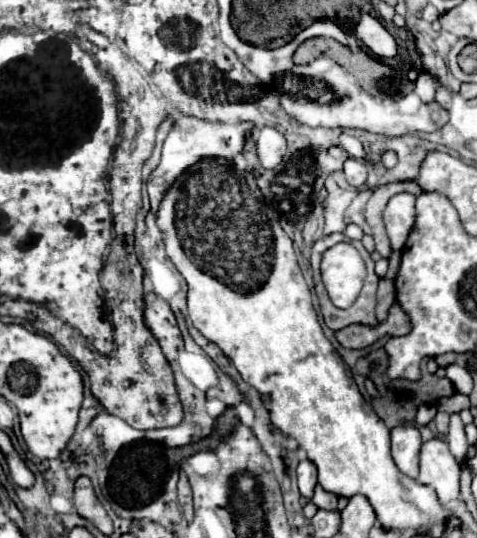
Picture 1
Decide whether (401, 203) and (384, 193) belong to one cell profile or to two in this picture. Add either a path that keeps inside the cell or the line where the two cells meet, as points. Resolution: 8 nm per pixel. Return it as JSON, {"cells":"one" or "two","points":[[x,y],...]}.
{"cells":"two","points":[[393,251],[383,221],[384,208],[388,200],[396,194],[412,192],[417,197]]}

